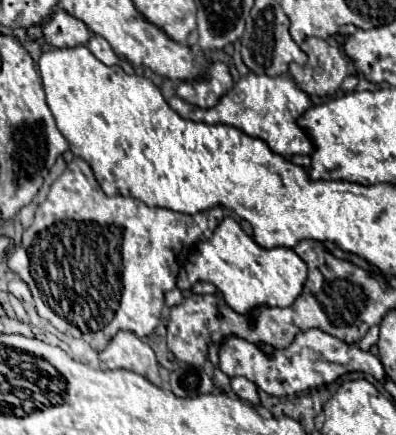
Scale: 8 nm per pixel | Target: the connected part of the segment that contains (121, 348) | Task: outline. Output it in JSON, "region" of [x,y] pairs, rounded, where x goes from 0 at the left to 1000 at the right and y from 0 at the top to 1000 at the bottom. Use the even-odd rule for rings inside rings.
{"region":[[[301,761],[280,779],[280,789],[250,811],[250,830],[255,848],[326,848],[336,857],[361,862],[386,885],[412,890],[402,834],[391,825],[386,802],[331,761]]]}

